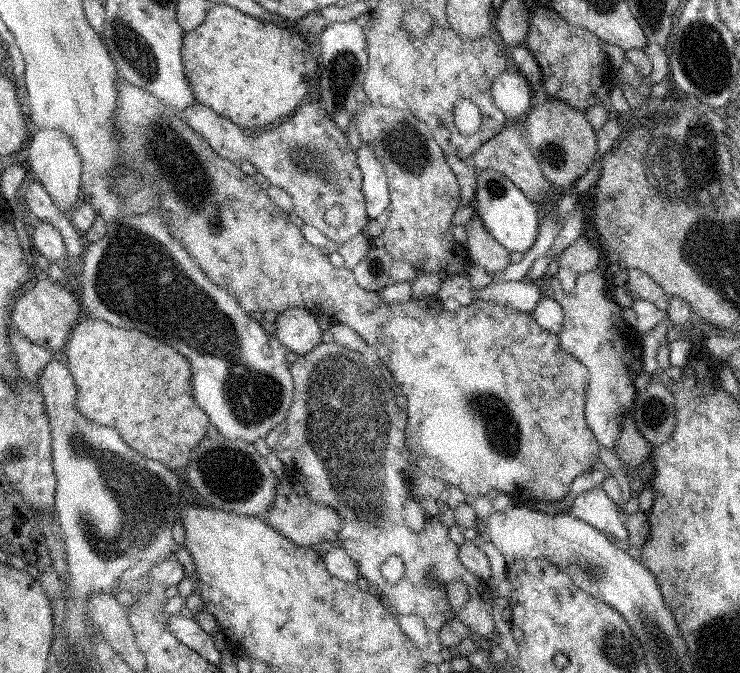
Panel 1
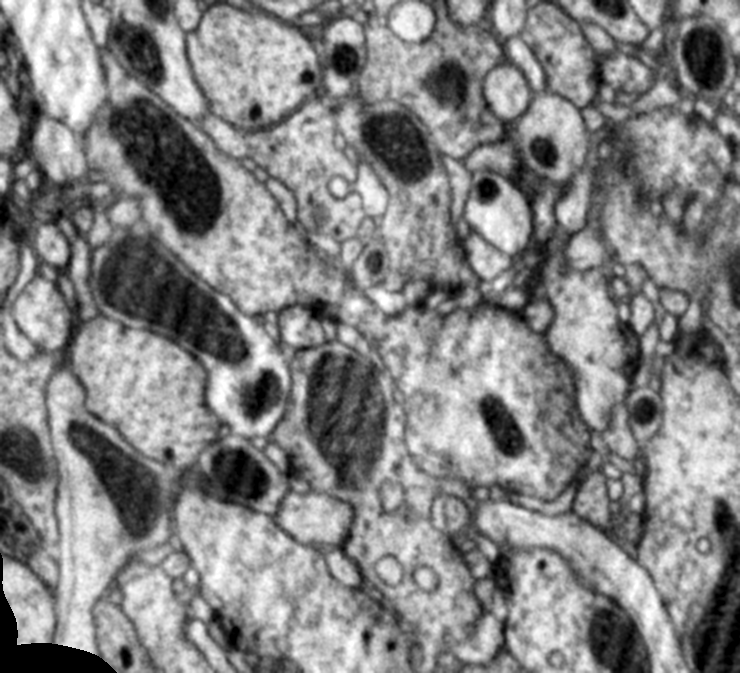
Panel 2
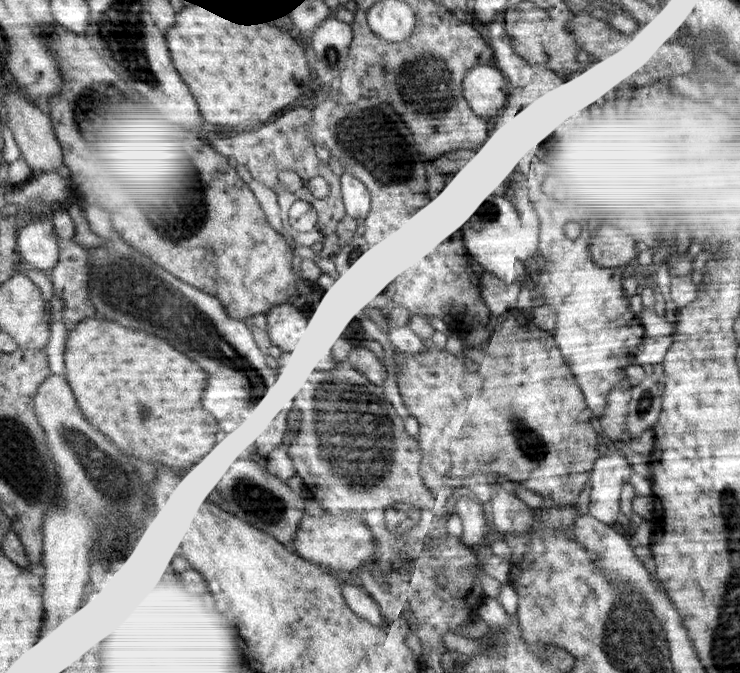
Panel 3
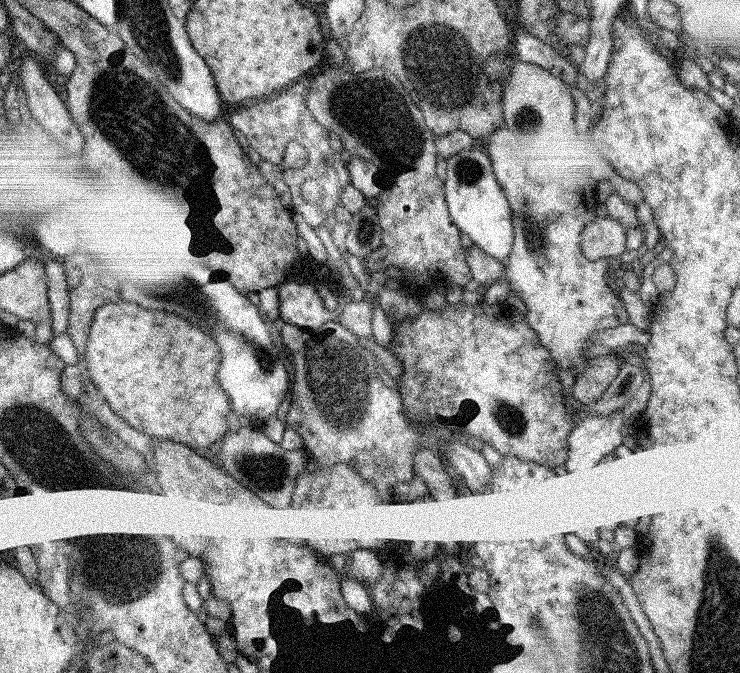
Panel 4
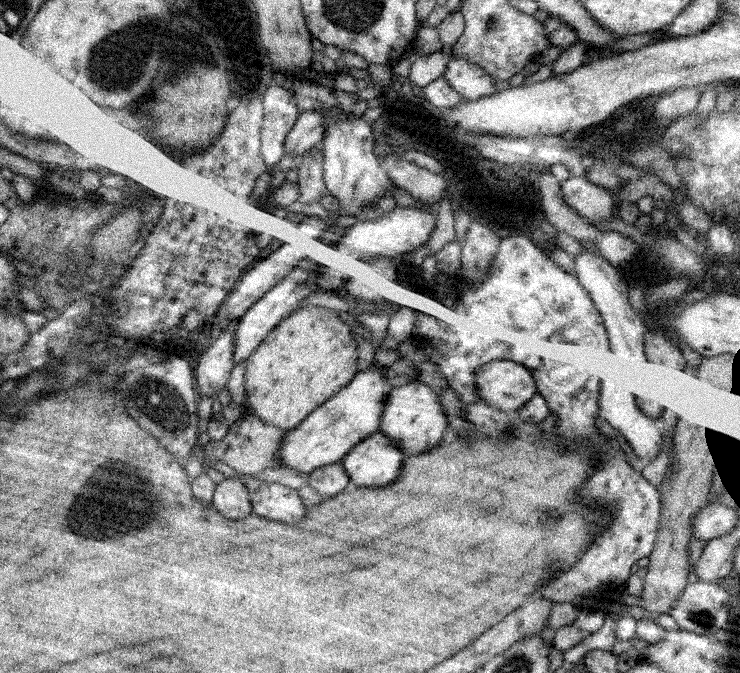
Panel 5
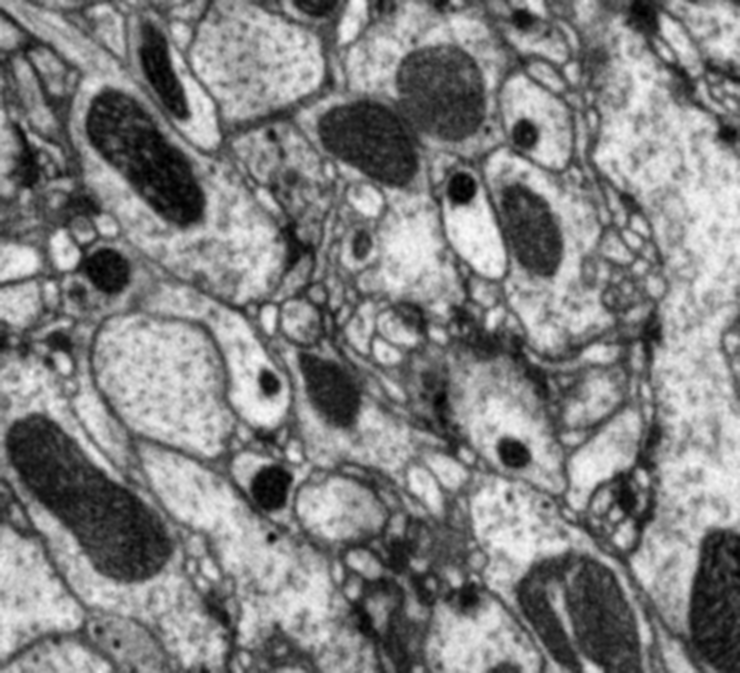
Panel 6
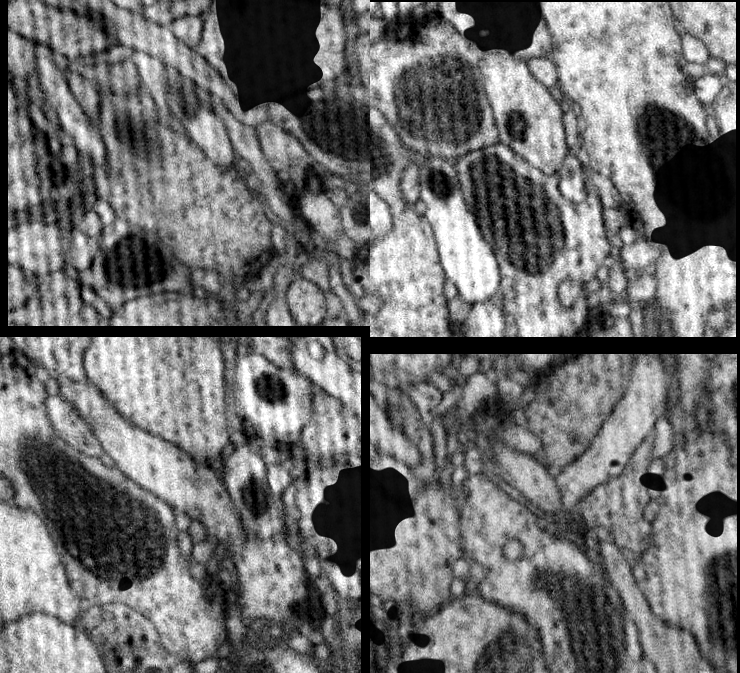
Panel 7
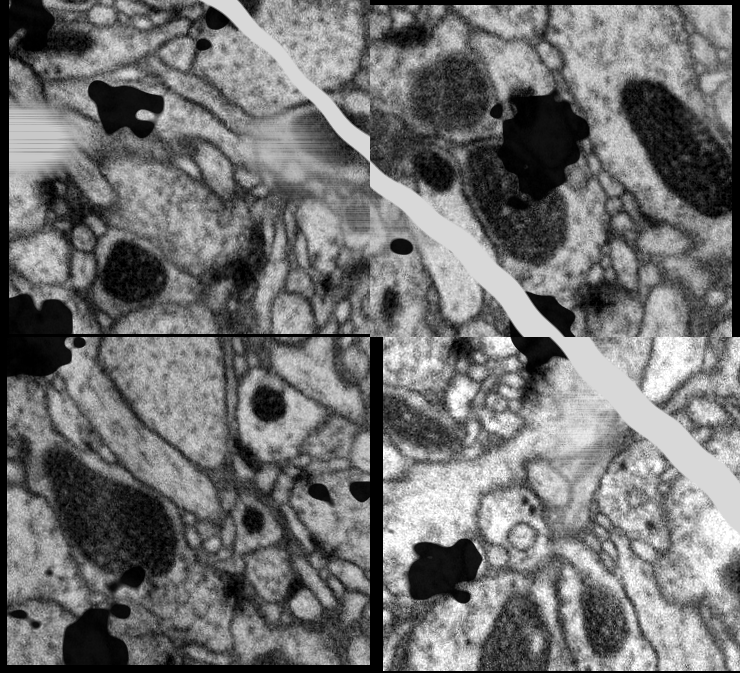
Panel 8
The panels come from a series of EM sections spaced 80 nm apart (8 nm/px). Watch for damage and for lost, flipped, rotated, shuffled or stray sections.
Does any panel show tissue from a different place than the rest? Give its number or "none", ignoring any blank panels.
5

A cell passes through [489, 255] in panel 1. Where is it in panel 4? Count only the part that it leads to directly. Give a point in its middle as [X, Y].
[485, 269]

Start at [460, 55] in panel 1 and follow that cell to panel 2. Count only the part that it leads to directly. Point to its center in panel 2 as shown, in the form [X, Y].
[441, 81]

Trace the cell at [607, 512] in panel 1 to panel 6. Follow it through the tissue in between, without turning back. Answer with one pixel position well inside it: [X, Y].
[612, 453]

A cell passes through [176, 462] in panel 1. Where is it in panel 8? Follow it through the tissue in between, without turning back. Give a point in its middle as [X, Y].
[167, 361]

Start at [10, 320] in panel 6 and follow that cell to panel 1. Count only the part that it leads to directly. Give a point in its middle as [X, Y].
[45, 316]

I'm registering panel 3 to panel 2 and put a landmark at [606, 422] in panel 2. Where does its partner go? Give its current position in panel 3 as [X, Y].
[618, 418]

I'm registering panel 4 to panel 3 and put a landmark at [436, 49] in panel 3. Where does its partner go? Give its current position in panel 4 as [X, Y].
[452, 28]

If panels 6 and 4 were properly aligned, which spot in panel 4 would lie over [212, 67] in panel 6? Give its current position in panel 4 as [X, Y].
[210, 42]

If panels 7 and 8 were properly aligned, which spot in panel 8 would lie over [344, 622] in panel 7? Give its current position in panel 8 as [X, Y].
[358, 615]

